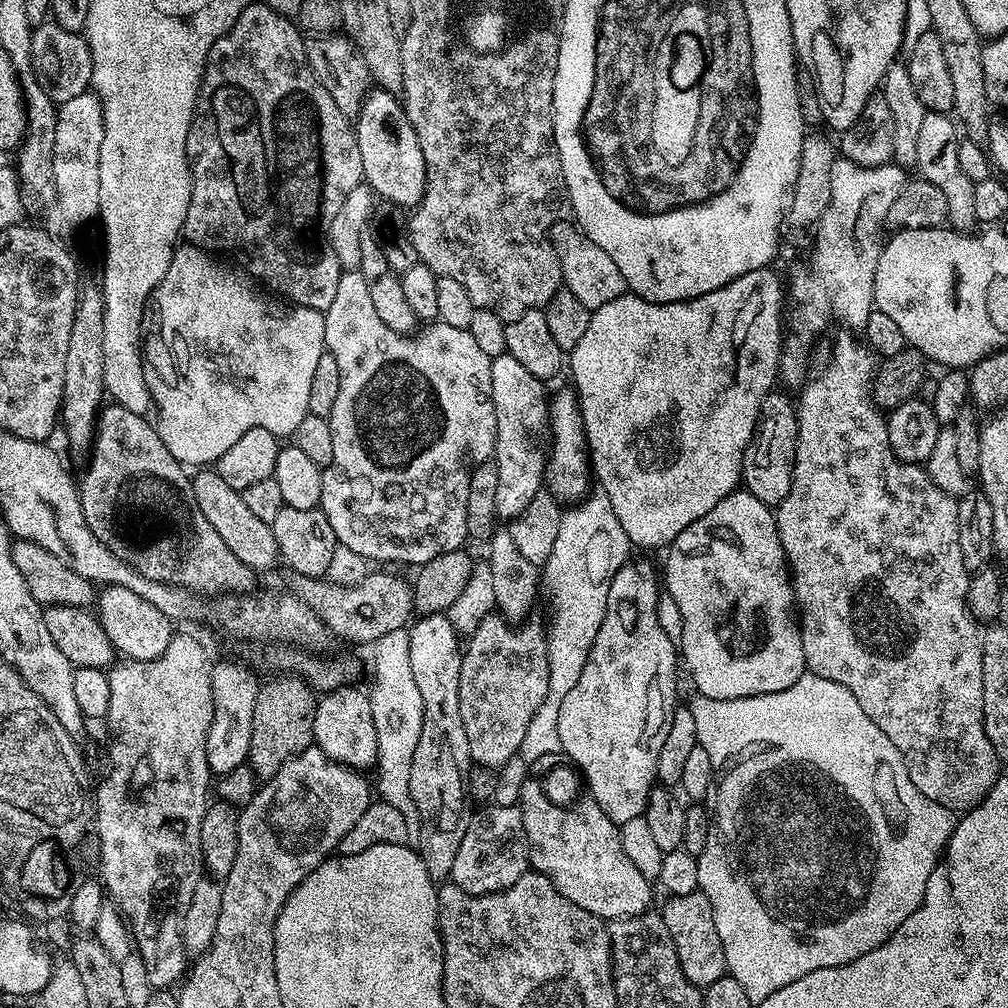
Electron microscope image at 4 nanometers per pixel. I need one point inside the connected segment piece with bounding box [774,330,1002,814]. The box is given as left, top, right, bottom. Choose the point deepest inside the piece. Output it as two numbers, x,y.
872,546

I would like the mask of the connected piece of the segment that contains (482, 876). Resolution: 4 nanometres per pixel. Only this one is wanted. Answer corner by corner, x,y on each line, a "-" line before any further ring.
492,802
481,808
484,808
481,812
480,809
473,811
470,822
466,826
466,834
462,838
462,843
458,845
458,854
454,858
454,870
450,877
451,883
466,890
466,894
475,896
494,894
514,886
514,882
518,882
518,878
522,878
522,874
530,868
528,841
525,839
524,823
519,807
515,804
502,806

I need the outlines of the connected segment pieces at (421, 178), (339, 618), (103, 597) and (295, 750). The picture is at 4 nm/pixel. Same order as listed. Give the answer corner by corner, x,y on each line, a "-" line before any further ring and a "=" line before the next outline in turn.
373,87
368,97
362,102
359,114
354,118
358,154
362,154
362,170
364,180
381,201
387,202
401,210
411,210
420,203
426,186
426,164
422,158
422,146
418,146
418,138
414,134
414,126
410,126
410,118
406,118
403,103
393,93
=
369,571
354,585
333,584
327,578
303,576
292,572
287,587
293,596
298,597
306,606
310,606
310,610
314,610
314,614
319,616
333,637
341,636
352,644
370,646
375,640
382,638
382,634
390,634
405,627
414,616
412,584
390,573
393,571
380,571
384,572
=
109,584
101,587
98,592
98,619
106,632
115,651
129,660
153,660
158,658
170,646
174,635
173,621
157,610
146,598
138,598
126,586
=
276,674
273,680
268,680
259,685
254,698
254,726
250,734
250,750
247,763
252,772
261,781
269,780
292,756
297,756
313,747
314,744
314,714
316,713
317,693
298,674

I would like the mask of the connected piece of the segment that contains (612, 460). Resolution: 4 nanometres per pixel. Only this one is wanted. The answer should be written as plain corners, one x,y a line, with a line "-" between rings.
771,267
750,270
750,274
742,274
738,278
734,278
734,282
730,282
718,290
710,290
710,294
702,294
693,300
670,302
669,304
655,304
646,298
625,291
623,296
614,298
613,301
606,302
604,306
598,306
597,309
591,311
590,326
586,326
586,331
582,334
581,340
578,341
578,346
572,348
570,353
570,372
572,368
573,385
571,384
571,387
574,389
578,402
580,403
584,433
588,439
588,458
592,466
592,475
595,483
598,485
599,491
604,492
606,498
610,498
610,506
614,506
614,514
618,518
622,530
626,530
626,538
633,549
667,549
668,545
674,542
674,538
678,538
678,534
682,534
682,530
686,530
686,526
690,526
690,522
698,522
698,518
702,518
702,514
710,514
710,510
714,510
714,506
718,506
718,502
722,502
722,498
726,498
730,493
737,491
741,487
742,477
740,471
742,470
744,451
756,429
756,419
760,413
762,402
768,397
768,393
773,391
775,384
772,383
777,383
778,373
780,371
780,349
784,346
784,338
786,335
786,288
782,283
782,276
780,280
779,274
772,271
773,269

